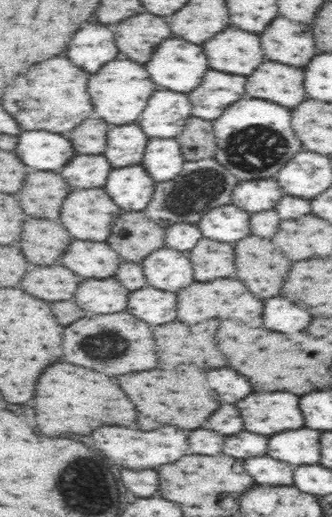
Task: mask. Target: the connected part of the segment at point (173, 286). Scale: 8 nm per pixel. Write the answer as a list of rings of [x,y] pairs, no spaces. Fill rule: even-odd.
[[[168,247],[156,249],[140,264],[147,285],[156,289],[176,293],[195,280],[192,277],[192,262],[187,254]]]

